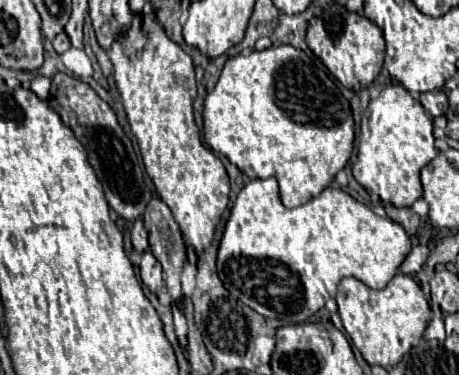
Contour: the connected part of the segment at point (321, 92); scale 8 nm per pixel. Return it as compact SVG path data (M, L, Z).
M277 45L227 59L215 89L205 99L203 137L215 153L225 155L251 179L275 177L279 181L281 203L291 209L317 197L333 183L337 171L349 163L355 123L349 101L341 95L325 65L307 57L301 49L291 45Z

